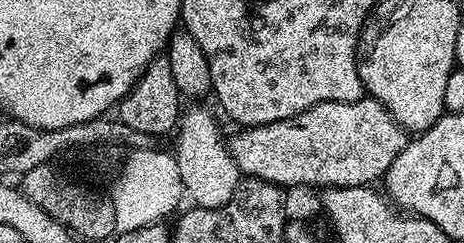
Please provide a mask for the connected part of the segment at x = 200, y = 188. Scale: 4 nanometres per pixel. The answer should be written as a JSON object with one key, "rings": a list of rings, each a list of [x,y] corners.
{"rings":[[[192,105],[180,116],[174,132],[176,147],[174,154],[178,161],[178,173],[182,173],[182,185],[187,198],[198,207],[221,207],[234,197],[234,189],[240,183],[242,173],[234,161],[226,135],[220,132],[216,119],[204,105]]]}

